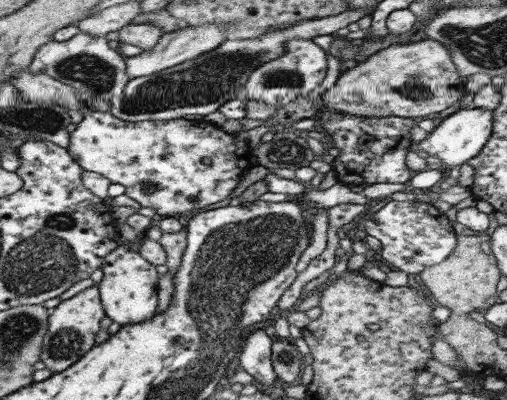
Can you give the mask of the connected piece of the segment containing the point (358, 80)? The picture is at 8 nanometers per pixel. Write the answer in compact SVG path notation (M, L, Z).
M422 38L416 42L398 44L390 42L386 48L363 59L340 73L334 84L322 92L319 106L322 112L342 112L352 116L384 118L436 117L441 110L459 100L465 93L452 56L436 40Z

